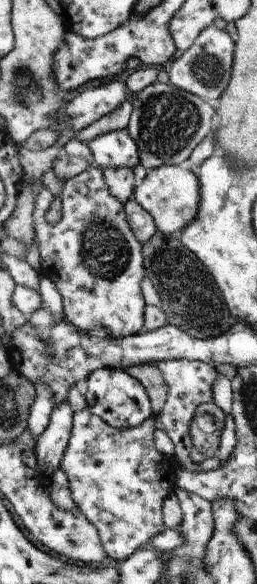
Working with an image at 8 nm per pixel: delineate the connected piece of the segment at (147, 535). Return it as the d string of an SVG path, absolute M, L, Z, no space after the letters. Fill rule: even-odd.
M88 407L73 413L73 426L60 468L68 478L75 507L95 525L107 556L115 560L128 559L138 548L150 545L154 536L164 532L163 503L172 491L172 469L168 469L171 459L158 453L152 441L152 433L153 416L139 426L118 429Z

